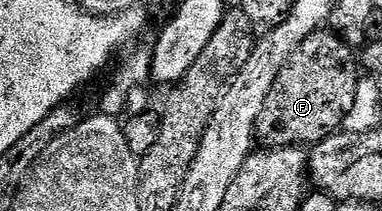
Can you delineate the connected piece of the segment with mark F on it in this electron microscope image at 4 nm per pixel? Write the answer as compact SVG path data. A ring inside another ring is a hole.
M320 29L308 36L271 83L267 103L259 111L256 140L264 148L278 149L288 145L312 147L334 136L355 104L361 69L354 53L354 48L332 30Z

